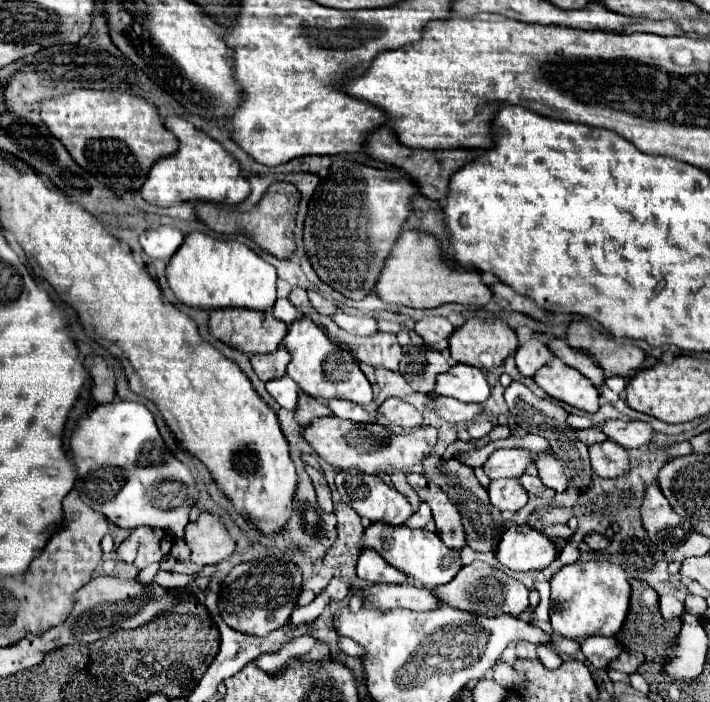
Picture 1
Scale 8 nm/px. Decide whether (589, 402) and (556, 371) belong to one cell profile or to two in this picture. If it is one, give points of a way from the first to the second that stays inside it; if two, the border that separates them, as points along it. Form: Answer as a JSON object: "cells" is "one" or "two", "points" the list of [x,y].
{"cells":"one","points":[[588,397],[581,390]]}

